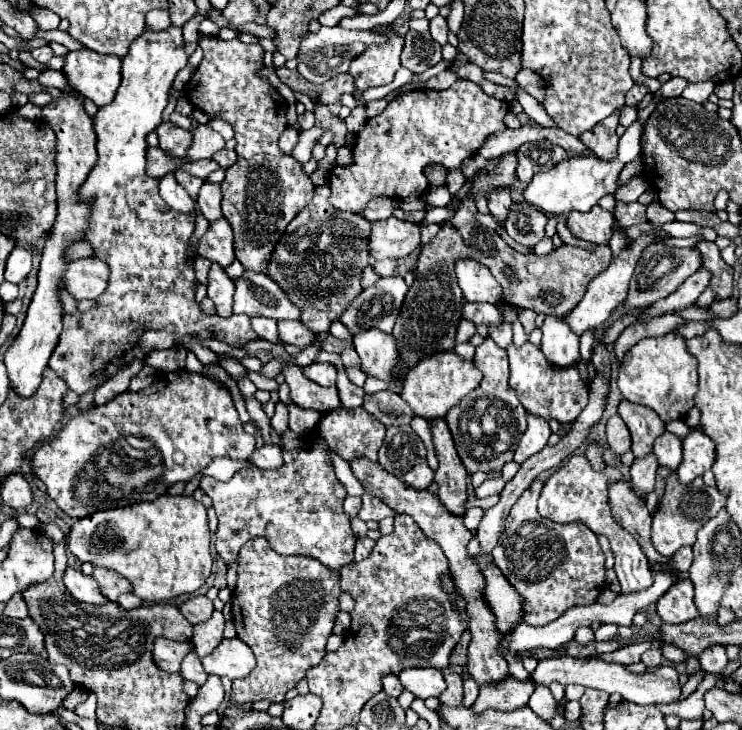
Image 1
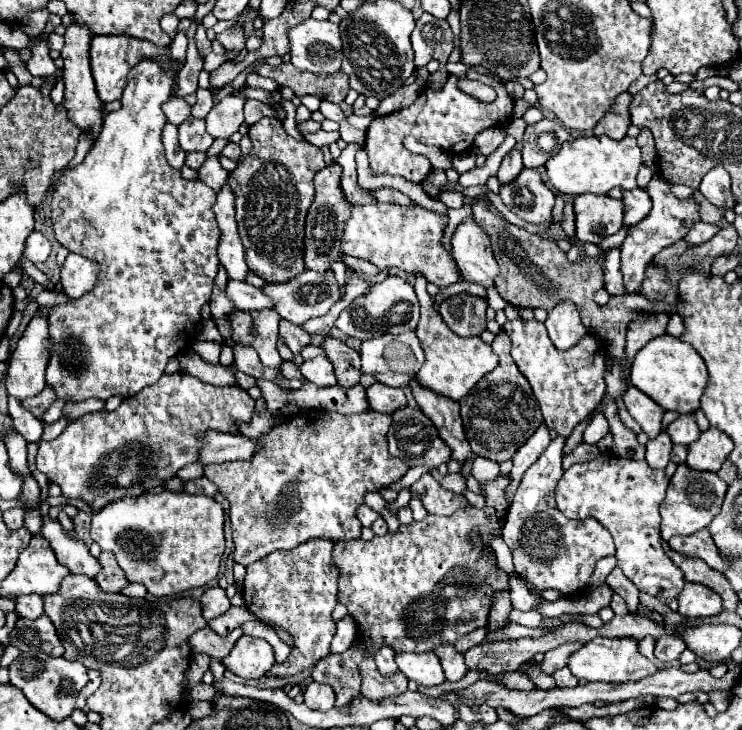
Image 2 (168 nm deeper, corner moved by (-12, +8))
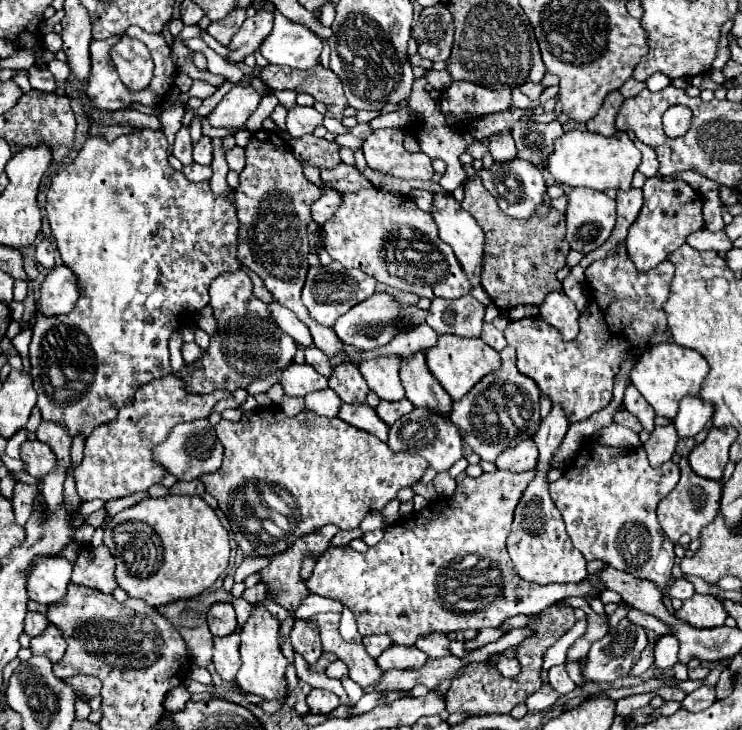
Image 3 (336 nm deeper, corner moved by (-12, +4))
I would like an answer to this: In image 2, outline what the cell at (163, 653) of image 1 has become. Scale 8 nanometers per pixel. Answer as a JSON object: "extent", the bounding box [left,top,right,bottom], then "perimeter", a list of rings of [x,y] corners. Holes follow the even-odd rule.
{"extent":[188,627,242,659],"perimeter":[[[204,627],[198,633],[194,633],[188,643],[192,653],[204,653],[204,655],[210,655],[212,659],[224,659],[240,637],[242,637],[242,629],[234,629],[222,637],[210,627]]]}

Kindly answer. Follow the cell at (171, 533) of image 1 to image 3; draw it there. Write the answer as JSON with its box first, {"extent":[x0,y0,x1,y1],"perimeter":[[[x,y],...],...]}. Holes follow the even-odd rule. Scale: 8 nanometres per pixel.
{"extent":[104,495,230,607],"perimeter":[[[198,495],[148,497],[116,513],[104,527],[104,545],[116,559],[118,585],[152,607],[200,595],[220,577],[230,559],[228,531]]]}

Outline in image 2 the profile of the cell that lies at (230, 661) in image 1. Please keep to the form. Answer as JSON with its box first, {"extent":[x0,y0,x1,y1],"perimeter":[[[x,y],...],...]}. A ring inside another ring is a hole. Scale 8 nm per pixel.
{"extent":[222,635,274,679],"perimeter":[[[242,635],[222,663],[238,677],[262,679],[274,665],[274,649],[264,639]]]}

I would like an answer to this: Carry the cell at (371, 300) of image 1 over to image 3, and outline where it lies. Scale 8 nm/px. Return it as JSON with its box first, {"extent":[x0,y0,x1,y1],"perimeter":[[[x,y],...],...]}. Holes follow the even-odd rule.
{"extent":[334,293,428,349],"perimeter":[[[374,293],[366,301],[360,301],[356,309],[350,309],[340,317],[340,321],[334,323],[334,333],[340,337],[342,343],[352,345],[356,349],[376,349],[386,343],[390,343],[398,333],[412,331],[416,325],[420,325],[426,319],[428,311],[420,309],[416,305],[404,305],[390,293]]]}

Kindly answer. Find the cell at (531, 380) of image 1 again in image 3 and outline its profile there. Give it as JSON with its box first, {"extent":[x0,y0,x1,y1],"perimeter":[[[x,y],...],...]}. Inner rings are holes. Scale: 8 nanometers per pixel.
{"extent":[504,247,674,423],"perimeter":[[[620,247],[620,253],[616,257],[606,257],[594,261],[586,269],[586,279],[588,279],[588,289],[590,289],[590,303],[586,309],[580,313],[580,333],[574,341],[564,343],[560,341],[560,335],[556,329],[552,329],[548,323],[544,323],[540,317],[530,317],[530,319],[520,319],[520,321],[510,321],[504,337],[508,345],[516,349],[518,355],[518,371],[526,377],[530,377],[542,395],[550,399],[552,405],[560,405],[568,423],[584,421],[598,409],[604,409],[610,399],[612,399],[612,381],[616,375],[616,369],[620,367],[620,361],[624,353],[640,355],[644,349],[648,349],[652,343],[664,343],[664,329],[668,327],[666,323],[666,313],[664,305],[668,303],[670,297],[670,283],[674,277],[674,265],[670,261],[662,261],[656,269],[650,269],[648,273],[636,271],[632,267],[632,261],[626,255],[626,247]]]}

